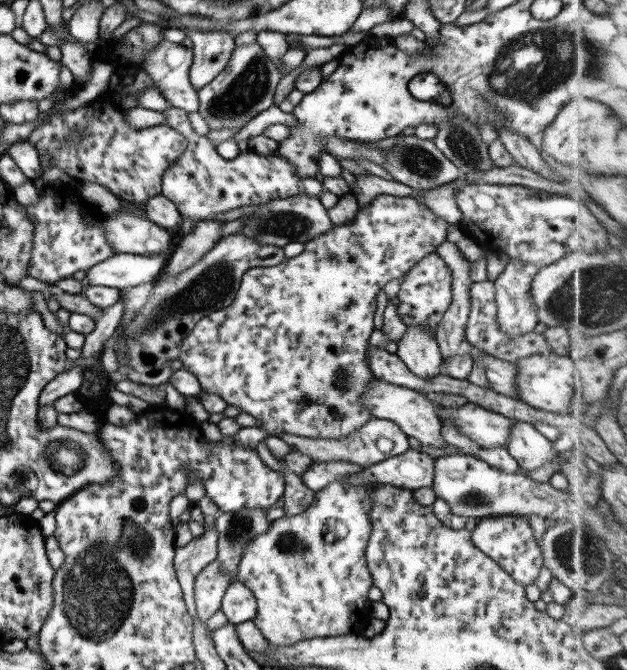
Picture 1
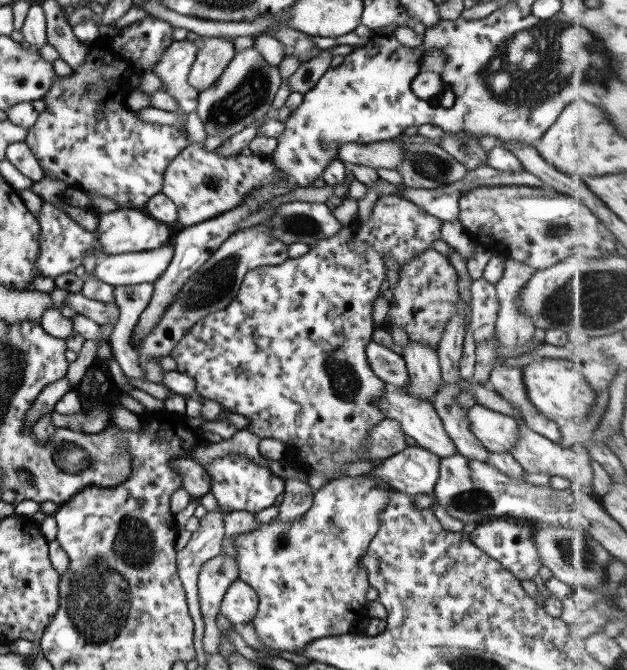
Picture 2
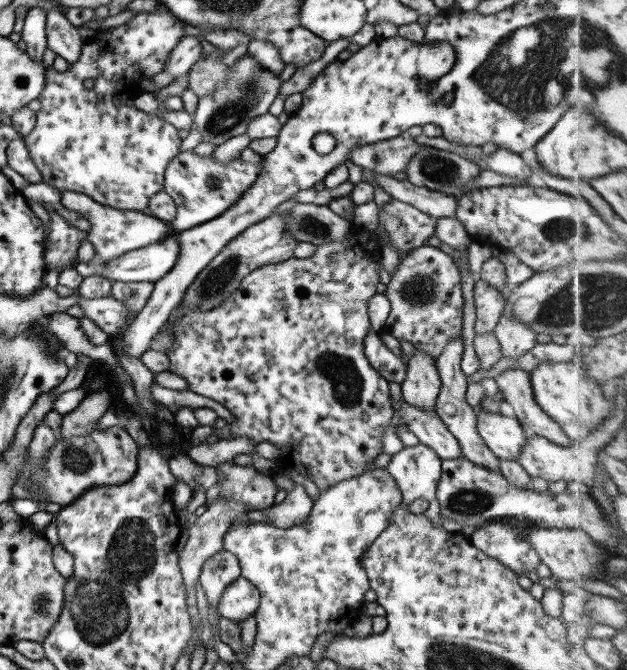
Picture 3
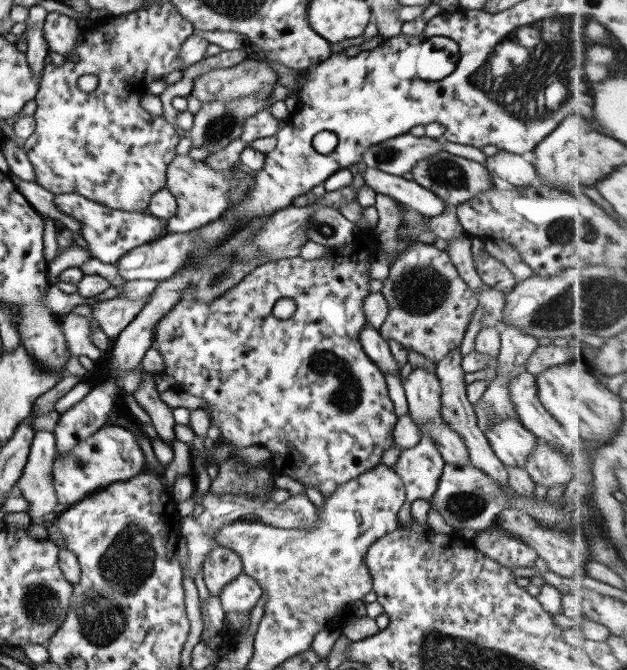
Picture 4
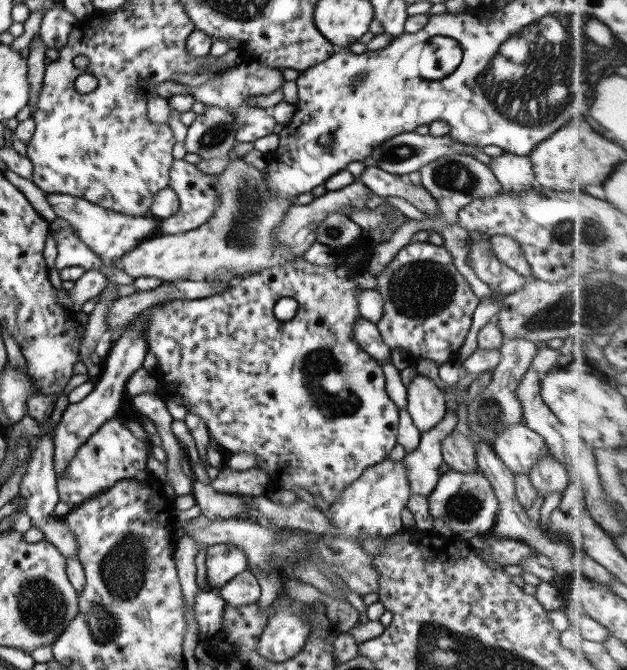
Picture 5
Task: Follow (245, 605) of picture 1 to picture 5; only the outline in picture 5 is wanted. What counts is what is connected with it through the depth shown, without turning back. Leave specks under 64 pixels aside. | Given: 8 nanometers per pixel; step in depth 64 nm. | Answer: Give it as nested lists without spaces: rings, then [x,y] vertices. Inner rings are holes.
[[[248,569],[231,578],[217,591],[226,603],[235,607],[256,603],[260,598],[260,585],[254,573]]]

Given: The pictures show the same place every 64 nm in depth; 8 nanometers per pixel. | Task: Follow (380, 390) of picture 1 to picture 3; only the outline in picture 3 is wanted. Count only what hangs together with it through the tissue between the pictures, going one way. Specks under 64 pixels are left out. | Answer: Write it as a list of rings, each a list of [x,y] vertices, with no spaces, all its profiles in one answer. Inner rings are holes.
[[[392,398],[391,405],[394,412],[400,409],[402,421],[418,437],[419,442],[430,445],[442,461],[463,456],[458,439],[448,430],[435,410],[423,410],[405,400],[395,403]]]

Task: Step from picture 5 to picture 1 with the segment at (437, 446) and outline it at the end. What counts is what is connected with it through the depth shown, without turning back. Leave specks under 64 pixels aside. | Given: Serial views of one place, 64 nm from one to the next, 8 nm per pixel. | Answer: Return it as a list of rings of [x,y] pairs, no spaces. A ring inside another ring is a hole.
[[[410,448],[398,456],[391,456],[365,467],[358,474],[350,475],[348,482],[352,486],[360,485],[360,480],[364,483],[384,482],[384,484],[412,492],[422,488],[431,488],[436,459],[420,449]]]

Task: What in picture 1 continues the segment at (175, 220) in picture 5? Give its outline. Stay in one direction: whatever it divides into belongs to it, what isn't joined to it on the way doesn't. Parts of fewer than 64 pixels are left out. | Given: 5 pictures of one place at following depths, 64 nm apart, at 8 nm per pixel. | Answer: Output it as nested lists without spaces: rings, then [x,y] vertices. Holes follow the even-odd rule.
[[[172,106],[164,112],[167,116],[164,125],[170,125],[188,140],[186,152],[166,169],[161,182],[161,194],[176,205],[181,216],[196,222],[204,221],[240,206],[260,205],[276,198],[288,199],[302,194],[295,166],[279,156],[278,152],[262,156],[248,150],[240,152],[232,160],[226,160],[218,154],[207,136],[202,137],[194,132],[188,112]]]

